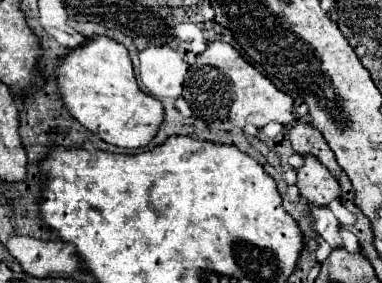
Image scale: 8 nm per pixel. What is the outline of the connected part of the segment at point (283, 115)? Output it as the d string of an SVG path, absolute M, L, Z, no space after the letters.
M220 40L210 42L208 48L196 56L196 64L192 64L186 72L182 96L190 102L192 116L206 122L208 128L216 130L242 130L246 124L262 128L268 122L290 124L294 120L294 100L288 94L280 92L252 64L248 64L236 48Z

